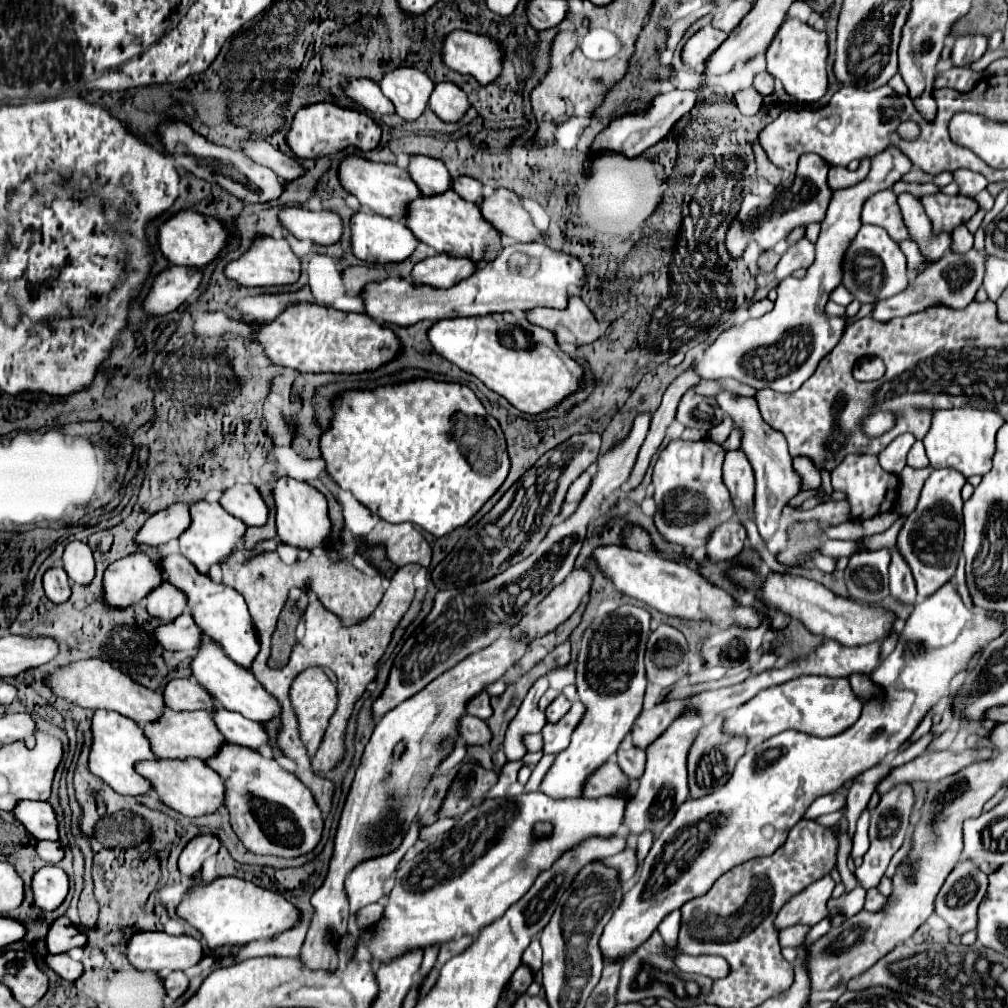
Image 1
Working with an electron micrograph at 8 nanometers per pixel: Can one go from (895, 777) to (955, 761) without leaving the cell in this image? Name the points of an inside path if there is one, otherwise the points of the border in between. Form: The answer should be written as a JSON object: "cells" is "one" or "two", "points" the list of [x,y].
{"cells":"one","points":[[925,774]]}

